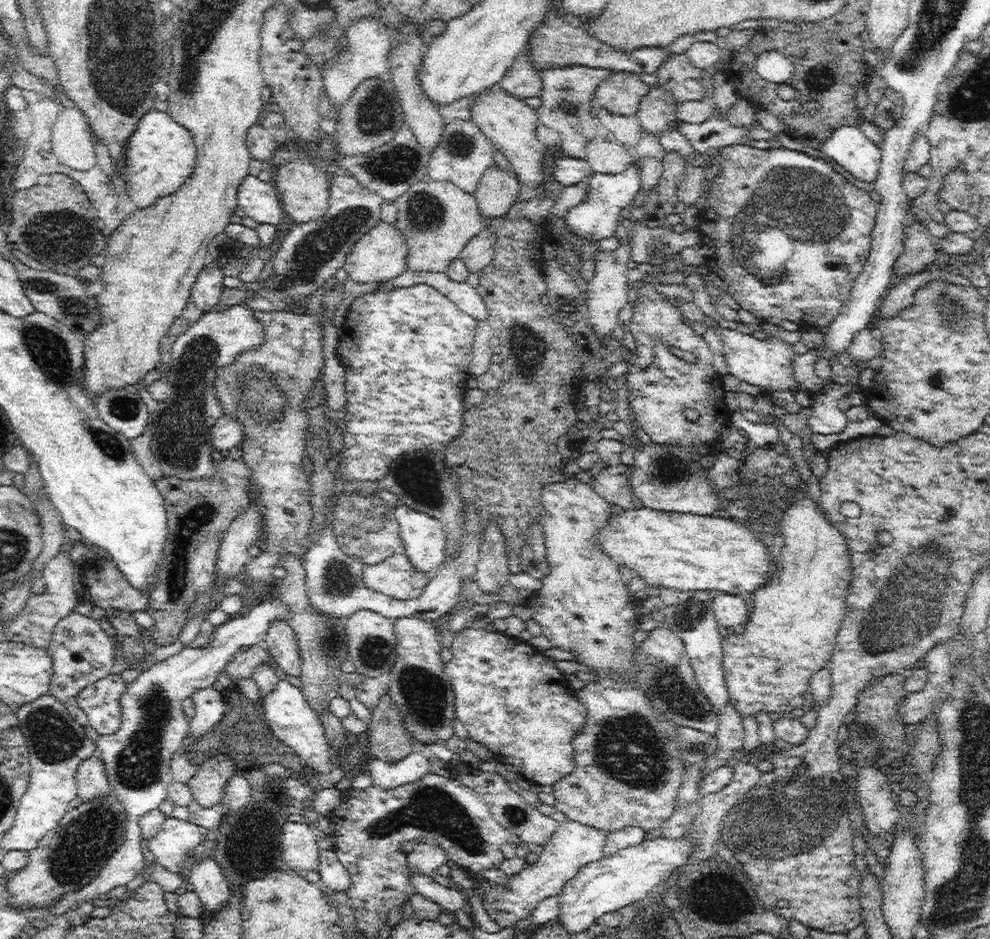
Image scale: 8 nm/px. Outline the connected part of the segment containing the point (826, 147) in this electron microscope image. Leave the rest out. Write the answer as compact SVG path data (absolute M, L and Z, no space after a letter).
M842 126L823 141L818 150L832 157L852 176L874 182L881 163L880 146L874 144L859 126Z

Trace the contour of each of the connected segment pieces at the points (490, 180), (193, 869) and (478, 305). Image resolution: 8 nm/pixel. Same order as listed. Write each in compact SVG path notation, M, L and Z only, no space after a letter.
M496 164L486 169L474 192L480 214L487 220L506 215L519 194L516 173L512 168L502 169Z
M210 855L200 862L189 866L190 875L188 882L194 886L194 892L198 894L203 906L203 917L210 918L219 913L231 898L228 880L224 878L222 869Z
M406 269L400 276L381 282L378 289L394 290L394 288L408 288L415 284L432 286L476 321L487 320L487 306L477 289L468 283L452 280L446 272L414 272Z

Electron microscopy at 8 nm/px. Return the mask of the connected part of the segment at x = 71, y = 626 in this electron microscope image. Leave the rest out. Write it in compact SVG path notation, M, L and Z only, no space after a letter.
M76 612L68 614L56 624L52 632L52 642L47 650L53 660L49 693L63 703L76 700L78 692L108 676L114 666L114 657L119 653L115 637L108 635L94 618Z

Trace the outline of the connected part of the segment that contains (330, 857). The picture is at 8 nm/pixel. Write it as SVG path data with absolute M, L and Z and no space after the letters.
M321 850L319 852L318 869L320 885L325 890L347 890L350 886L350 873L338 860L334 850Z

